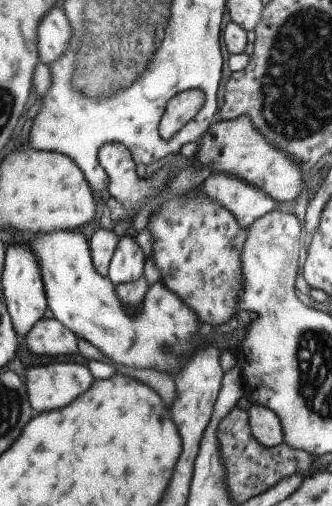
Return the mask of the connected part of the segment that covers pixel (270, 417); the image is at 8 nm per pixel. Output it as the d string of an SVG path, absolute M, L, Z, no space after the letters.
M252 404L246 414L250 433L254 435L254 439L260 445L271 447L282 443L282 427L280 427L280 421L274 412L264 406Z

